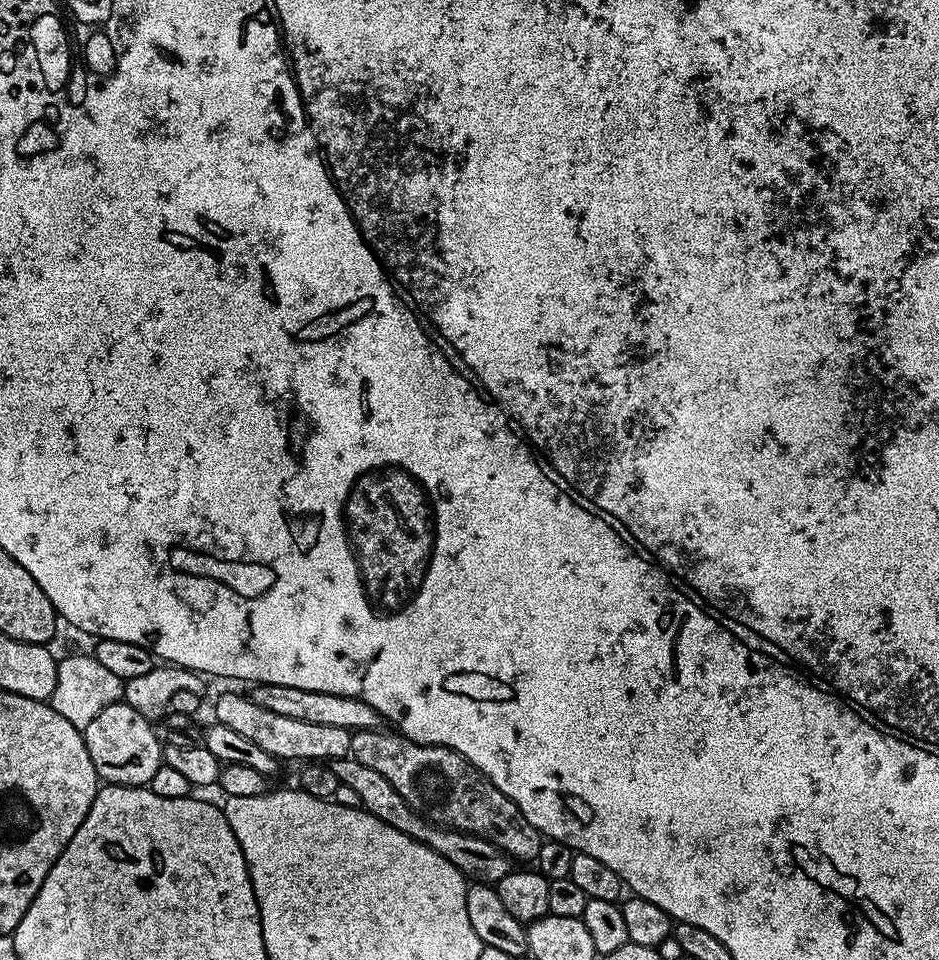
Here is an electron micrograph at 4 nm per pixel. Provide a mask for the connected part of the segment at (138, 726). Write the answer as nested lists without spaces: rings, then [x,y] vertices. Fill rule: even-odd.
[[[123,702],[106,706],[90,726],[82,729],[90,762],[104,784],[121,784],[131,788],[151,785],[162,763],[162,740],[156,737],[153,721]]]

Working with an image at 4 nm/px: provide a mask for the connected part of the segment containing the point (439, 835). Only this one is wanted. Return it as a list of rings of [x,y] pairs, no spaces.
[[[351,755],[331,761],[330,767],[334,770],[334,775],[338,777],[340,784],[350,786],[350,790],[358,794],[360,807],[365,812],[374,814],[374,818],[382,818],[382,822],[394,826],[394,830],[402,830],[402,834],[442,854],[442,858],[449,860],[469,881],[495,886],[502,878],[506,878],[506,874],[514,871],[512,857],[507,856],[501,848],[494,846],[489,840],[481,836],[471,836],[469,832],[457,832],[454,828],[446,828],[424,819],[409,806],[406,798],[402,798],[402,794],[398,794],[398,790],[394,790],[394,786],[390,786],[390,782],[386,782],[386,778],[382,778],[382,774],[378,774],[378,770],[370,770],[370,766],[362,766],[362,762],[352,759]]]

